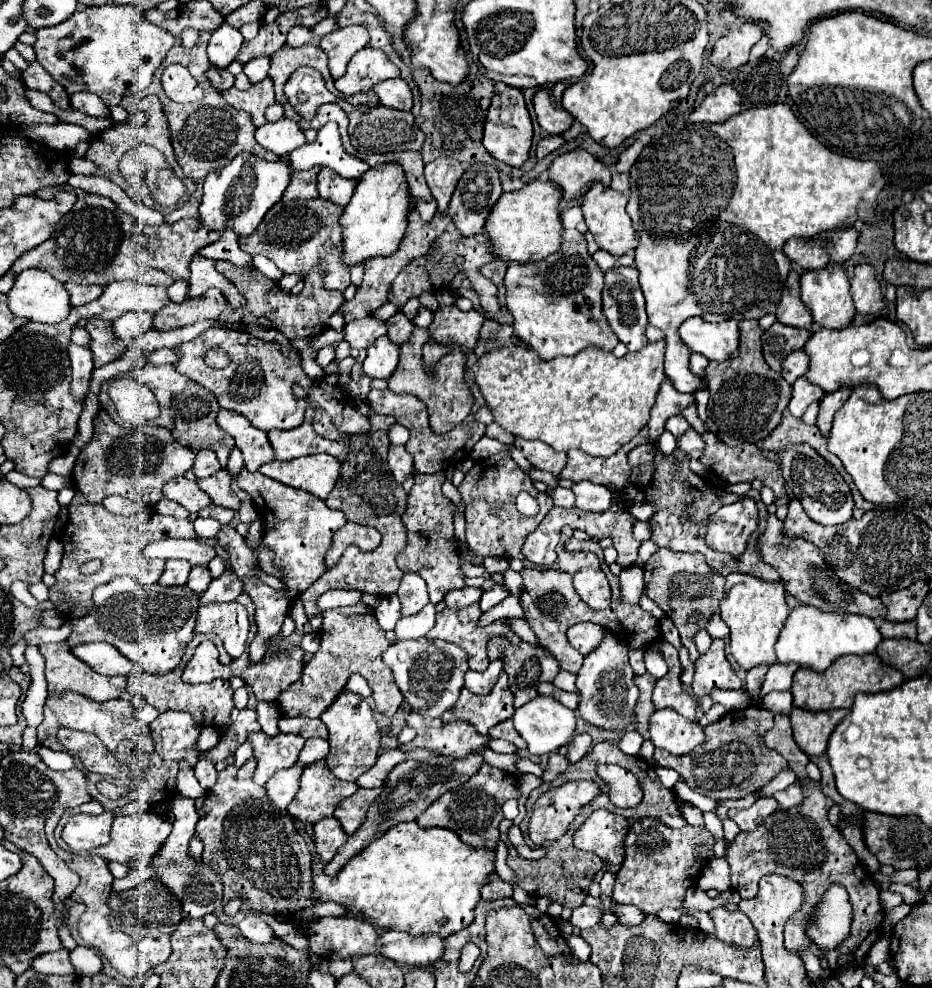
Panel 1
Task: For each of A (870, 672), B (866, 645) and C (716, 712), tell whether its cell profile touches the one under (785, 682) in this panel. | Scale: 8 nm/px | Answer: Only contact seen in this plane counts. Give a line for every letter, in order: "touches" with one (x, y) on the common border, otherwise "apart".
A: touches (793, 678)
B: touches (788, 663)
C: apart

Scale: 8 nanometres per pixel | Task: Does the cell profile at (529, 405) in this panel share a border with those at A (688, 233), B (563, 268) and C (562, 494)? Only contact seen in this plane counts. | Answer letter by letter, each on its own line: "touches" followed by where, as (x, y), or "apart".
A: touches (664, 359)
B: touches (563, 356)
C: apart

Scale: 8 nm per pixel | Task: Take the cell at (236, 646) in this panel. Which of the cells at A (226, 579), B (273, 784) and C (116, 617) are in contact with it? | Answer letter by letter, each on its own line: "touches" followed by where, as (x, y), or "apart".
A: touches (218, 602)
B: apart
C: touches (197, 620)

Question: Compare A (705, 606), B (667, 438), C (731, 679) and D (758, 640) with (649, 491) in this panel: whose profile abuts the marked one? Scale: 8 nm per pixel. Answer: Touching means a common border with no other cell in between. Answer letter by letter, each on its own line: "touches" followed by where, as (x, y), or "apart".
A: touches (682, 551)
B: touches (661, 451)
C: apart
D: touches (752, 575)

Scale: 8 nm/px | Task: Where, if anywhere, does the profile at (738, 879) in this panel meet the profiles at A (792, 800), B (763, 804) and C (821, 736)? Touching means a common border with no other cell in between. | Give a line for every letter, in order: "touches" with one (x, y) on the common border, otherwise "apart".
A: touches (800, 803)
B: touches (760, 823)
C: touches (794, 739)

